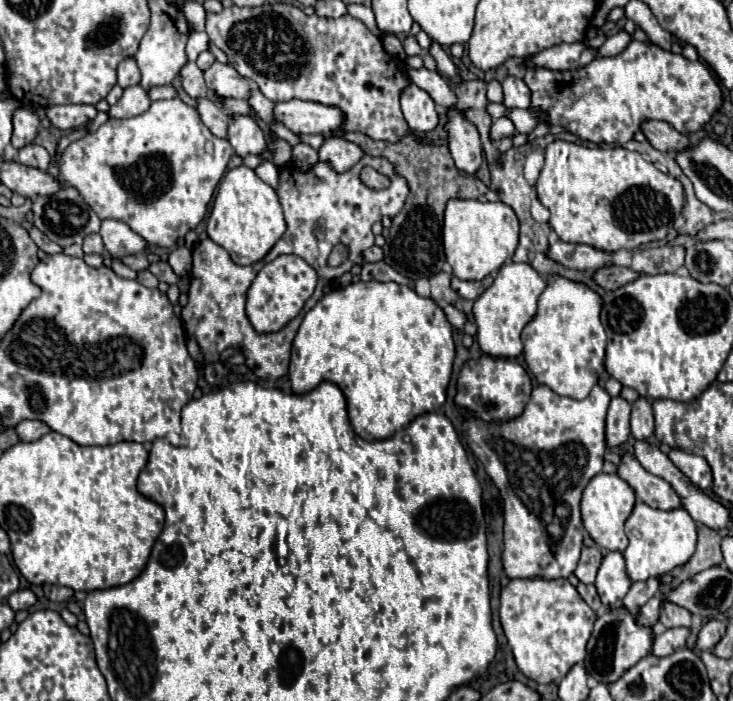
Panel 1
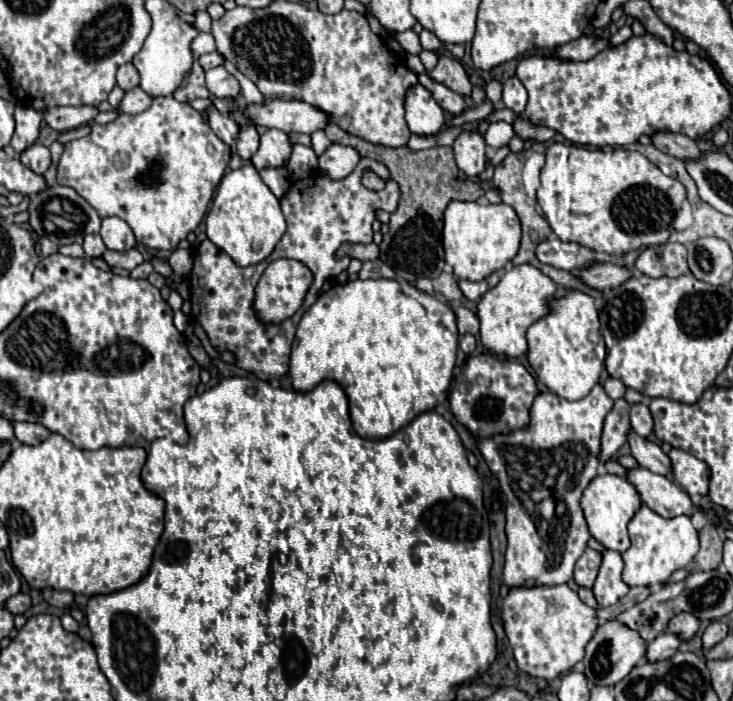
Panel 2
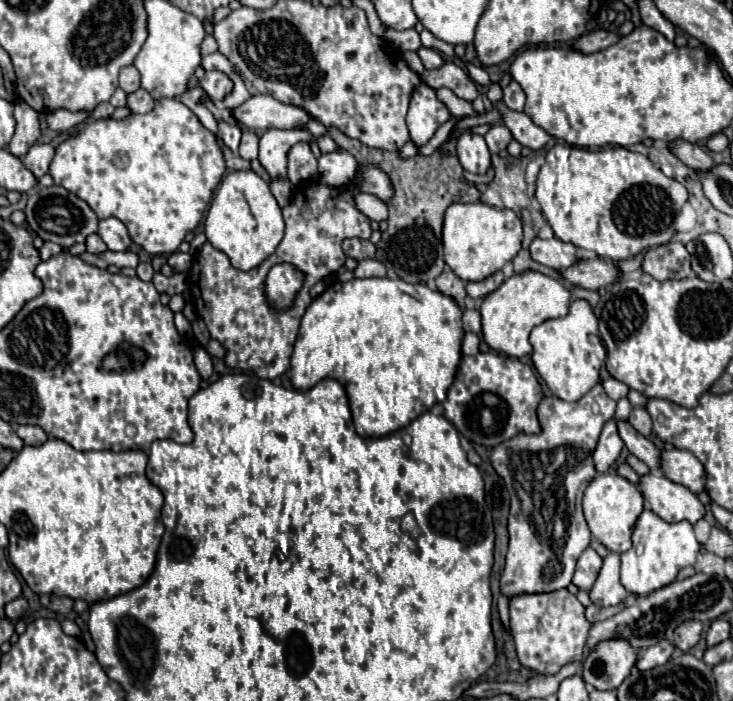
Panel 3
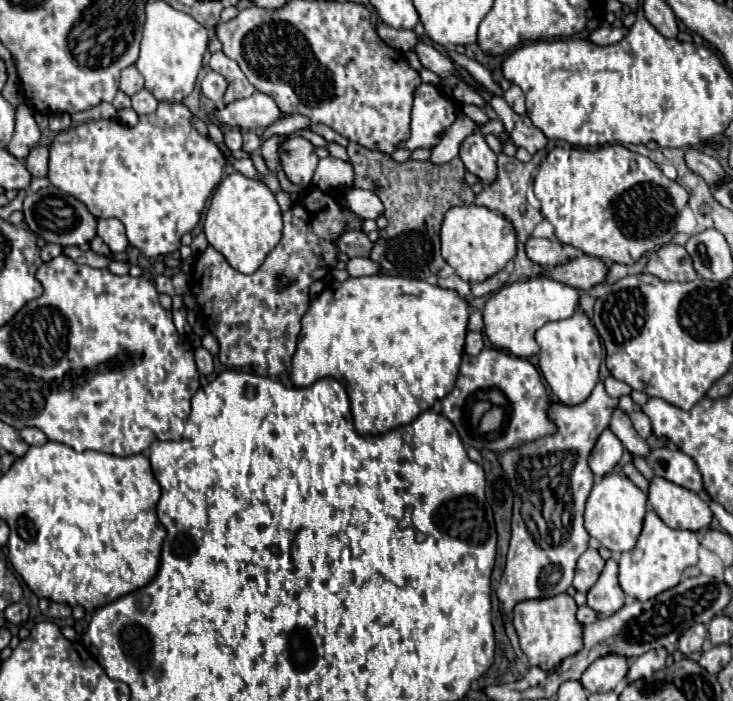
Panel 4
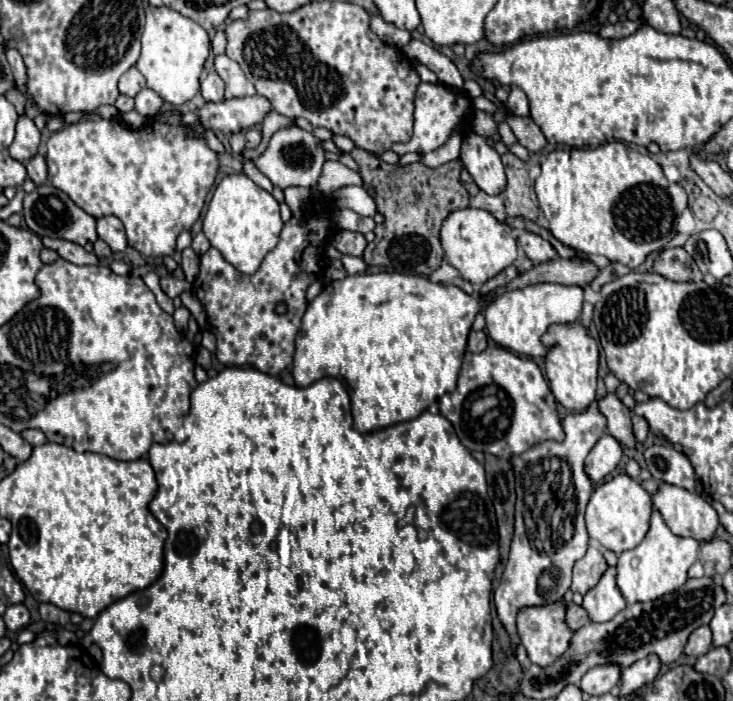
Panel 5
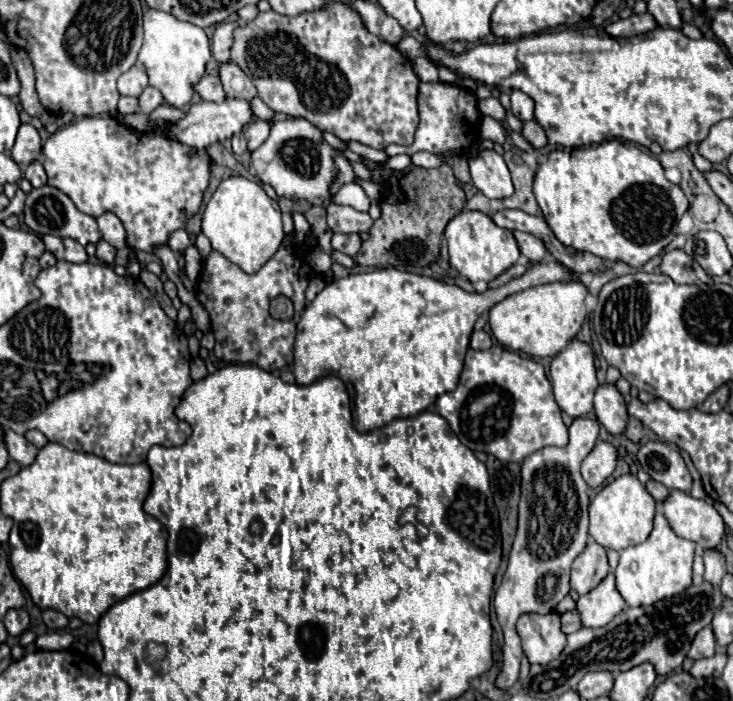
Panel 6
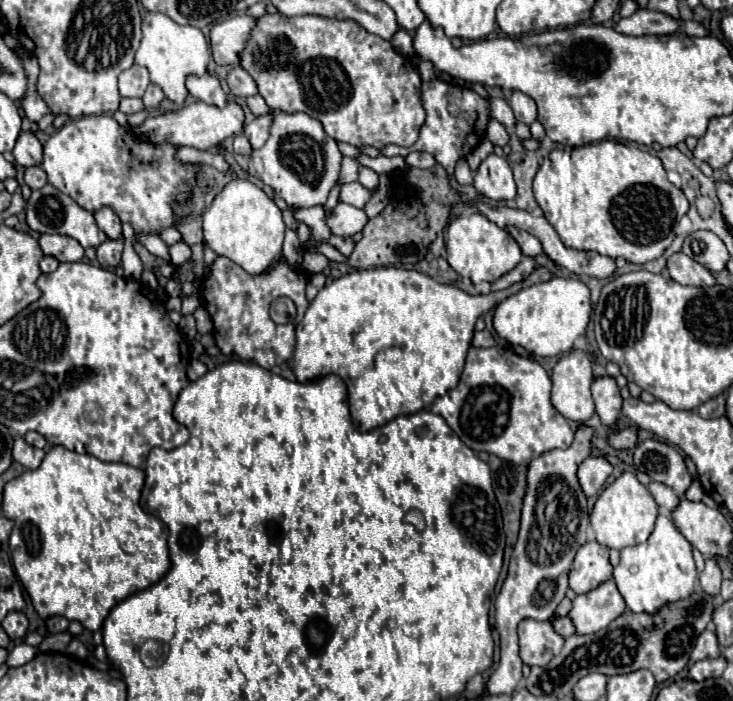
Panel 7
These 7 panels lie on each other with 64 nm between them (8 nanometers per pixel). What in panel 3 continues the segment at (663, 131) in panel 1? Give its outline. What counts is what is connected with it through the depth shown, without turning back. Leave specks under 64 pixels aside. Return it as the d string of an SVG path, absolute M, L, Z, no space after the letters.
M672 140L668 142L668 148L692 170L710 170L714 166L712 158L698 144L686 140Z

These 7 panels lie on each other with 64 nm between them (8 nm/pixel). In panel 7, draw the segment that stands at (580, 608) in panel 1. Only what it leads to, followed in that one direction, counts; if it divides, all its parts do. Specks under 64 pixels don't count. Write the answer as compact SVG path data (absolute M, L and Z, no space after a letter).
M524 618L518 624L518 636L520 636L520 658L528 666L544 666L556 656L562 646L564 638L554 632L552 620L532 620Z

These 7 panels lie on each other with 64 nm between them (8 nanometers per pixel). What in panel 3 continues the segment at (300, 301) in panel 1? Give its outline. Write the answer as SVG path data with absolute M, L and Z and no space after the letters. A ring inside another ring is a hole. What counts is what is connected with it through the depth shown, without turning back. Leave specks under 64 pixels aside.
M286 262L272 266L266 276L266 282L264 282L268 306L276 308L276 310L292 308L296 292L300 292L302 286L304 286L304 274L296 266L286 264ZM272 304L276 304L276 306L272 306Z

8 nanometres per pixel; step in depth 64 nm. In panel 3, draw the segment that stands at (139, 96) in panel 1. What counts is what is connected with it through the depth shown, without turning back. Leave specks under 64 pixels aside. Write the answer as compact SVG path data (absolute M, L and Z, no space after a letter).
M138 88L136 92L128 94L126 100L128 100L128 108L132 114L146 114L154 108L154 98L144 88Z

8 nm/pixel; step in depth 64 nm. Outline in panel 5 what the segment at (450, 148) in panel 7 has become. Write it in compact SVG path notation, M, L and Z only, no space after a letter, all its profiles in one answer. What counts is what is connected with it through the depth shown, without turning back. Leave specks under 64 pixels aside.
M420 84L416 90L416 100L414 100L414 134L410 138L410 142L398 142L392 146L392 150L396 154L406 154L406 152L432 152L436 148L440 148L448 136L452 134L452 130L456 126L462 126L464 130L468 130L470 126L470 112L472 112L472 104L470 98L466 94L458 94L448 90L444 84Z

